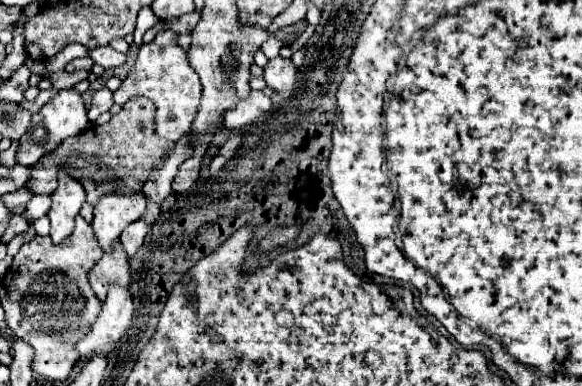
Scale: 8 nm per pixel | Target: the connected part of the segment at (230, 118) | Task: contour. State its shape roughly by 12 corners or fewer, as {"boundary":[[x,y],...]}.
{"boundary":[[273,90],[250,91],[224,113],[224,127],[240,129],[272,108]]}

